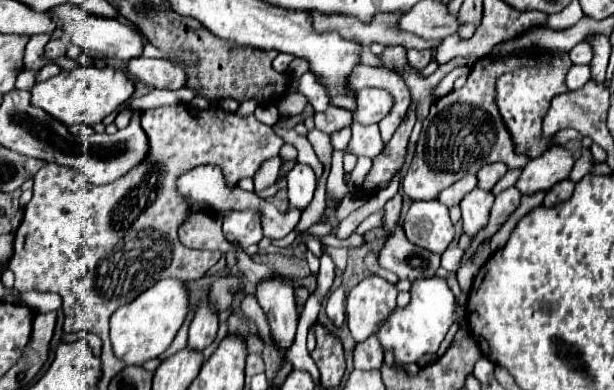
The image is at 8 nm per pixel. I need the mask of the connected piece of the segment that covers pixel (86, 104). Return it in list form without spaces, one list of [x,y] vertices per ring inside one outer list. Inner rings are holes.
[[[85,66],[85,68],[75,68],[63,74],[57,74],[49,78],[47,82],[41,82],[31,88],[31,104],[45,110],[65,126],[71,124],[97,124],[103,122],[105,116],[115,112],[123,102],[131,98],[135,92],[135,84],[127,78],[127,74],[119,68],[105,66],[105,68],[95,68],[95,66]]]

